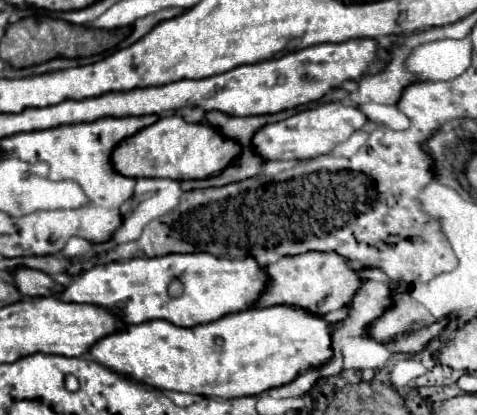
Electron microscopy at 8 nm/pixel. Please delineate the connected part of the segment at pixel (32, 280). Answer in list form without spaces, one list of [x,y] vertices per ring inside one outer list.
[[[20,266],[12,272],[14,286],[20,290],[22,296],[36,298],[36,296],[54,296],[64,290],[64,286],[56,284],[48,274],[40,270],[32,270],[26,266]]]

